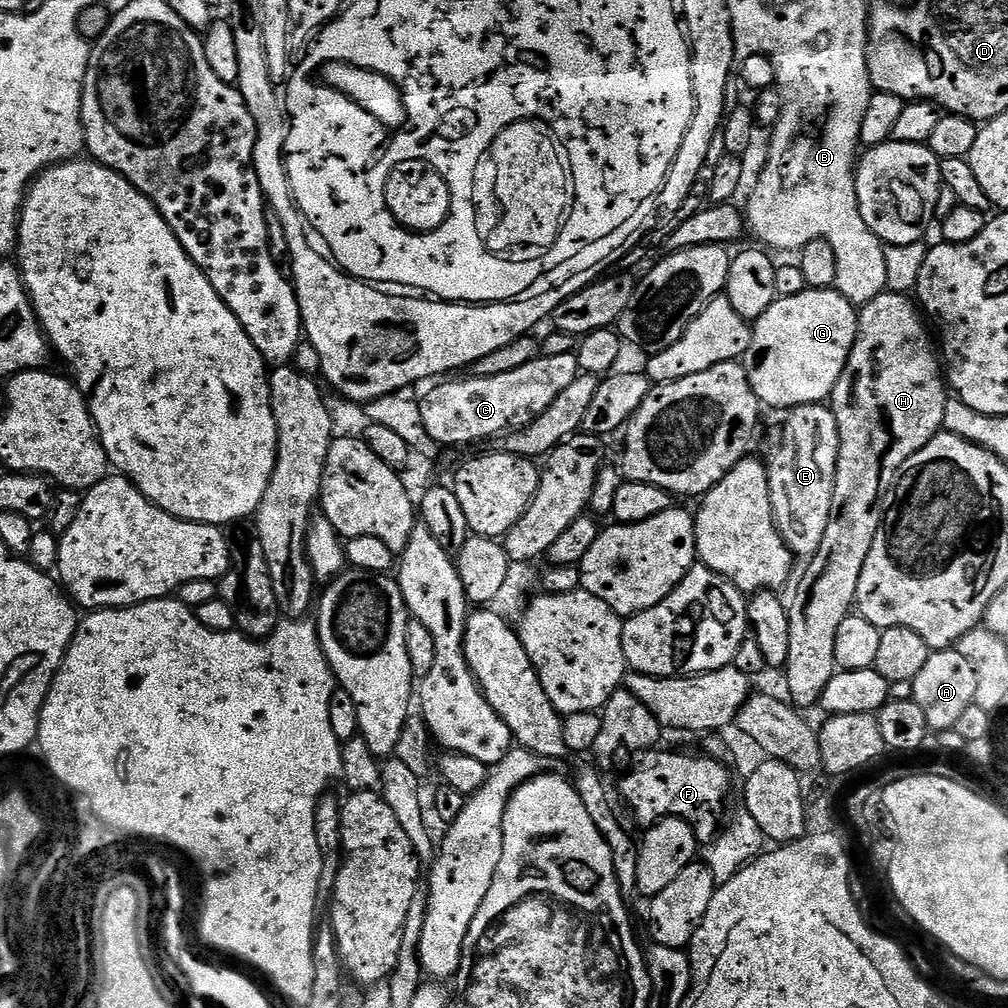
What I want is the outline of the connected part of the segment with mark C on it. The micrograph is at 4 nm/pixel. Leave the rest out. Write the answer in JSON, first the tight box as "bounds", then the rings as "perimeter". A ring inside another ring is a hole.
{"bounds":[421,353,581,444],"perimeter":[[[573,353],[559,354],[553,357],[539,355],[535,360],[526,362],[526,366],[518,366],[518,370],[510,370],[510,374],[494,374],[493,376],[472,376],[468,380],[452,380],[440,382],[437,388],[423,393],[421,404],[422,423],[427,434],[439,444],[476,444],[479,440],[492,440],[514,431],[516,428],[525,428],[534,418],[574,382],[574,378],[581,375],[580,364]]]}

